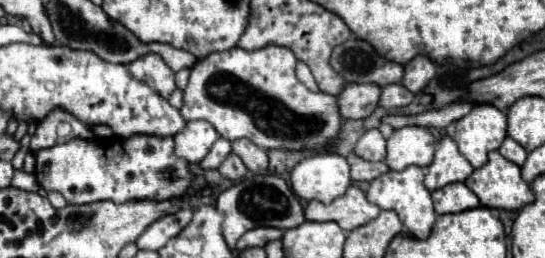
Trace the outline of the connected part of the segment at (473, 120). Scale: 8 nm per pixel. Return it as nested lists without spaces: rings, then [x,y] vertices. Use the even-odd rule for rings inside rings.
[[[479,104],[457,122],[455,142],[459,146],[459,152],[471,162],[471,166],[481,168],[487,162],[487,154],[491,150],[497,150],[505,136],[505,112],[491,104]]]

